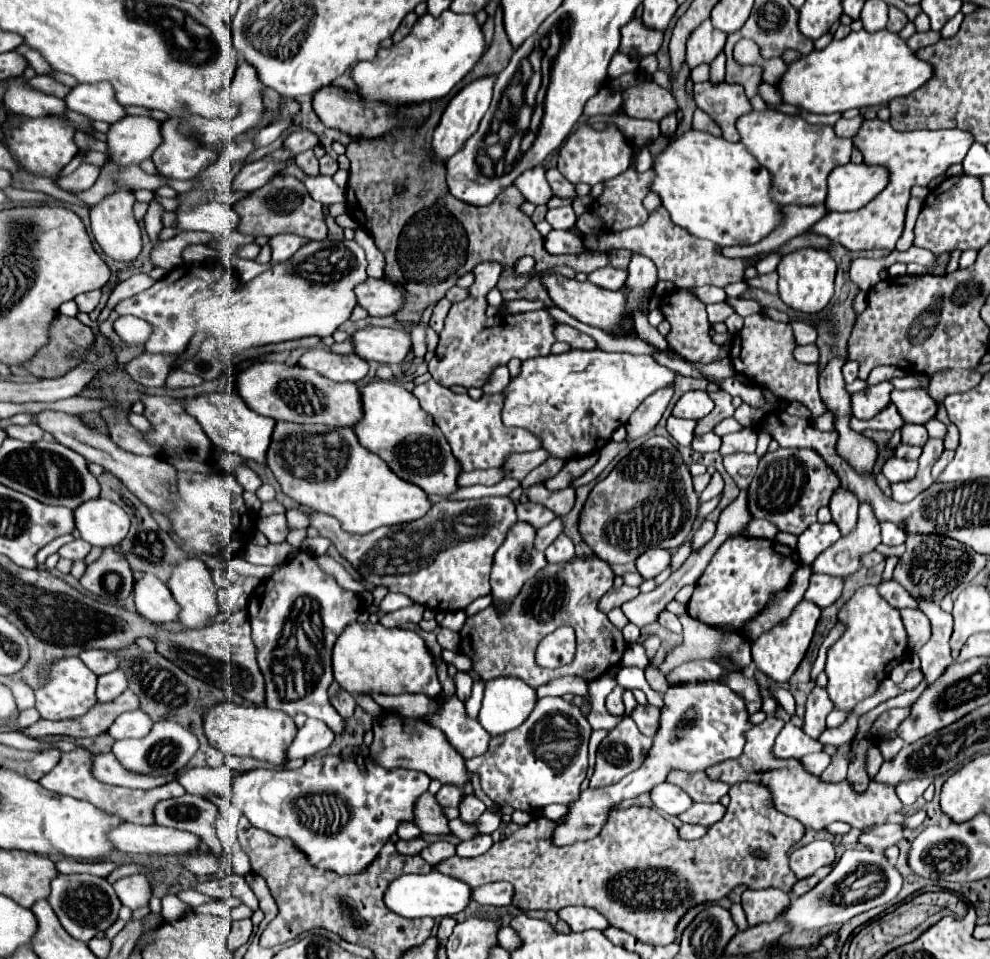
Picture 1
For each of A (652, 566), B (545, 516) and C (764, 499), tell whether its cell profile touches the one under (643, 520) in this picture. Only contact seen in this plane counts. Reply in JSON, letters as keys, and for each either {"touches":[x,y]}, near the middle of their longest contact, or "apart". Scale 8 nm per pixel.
{"A":{"touches":[652,548]},"B":"apart","C":"apart"}

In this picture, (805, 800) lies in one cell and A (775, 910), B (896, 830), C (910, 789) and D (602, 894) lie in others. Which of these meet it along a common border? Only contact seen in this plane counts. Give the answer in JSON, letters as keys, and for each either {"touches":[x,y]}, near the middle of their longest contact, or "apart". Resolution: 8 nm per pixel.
{"A":"apart","B":{"touches":[873,827]},"C":{"touches":[899,799]},"D":{"touches":[771,804]}}

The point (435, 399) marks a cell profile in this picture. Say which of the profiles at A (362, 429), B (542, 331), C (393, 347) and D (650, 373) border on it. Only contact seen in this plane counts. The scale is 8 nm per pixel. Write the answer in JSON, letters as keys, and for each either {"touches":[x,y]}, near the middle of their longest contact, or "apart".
{"A":{"touches":[439,428]},"B":{"touches":[440,383]},"C":"apart","D":{"touches":[517,426]}}

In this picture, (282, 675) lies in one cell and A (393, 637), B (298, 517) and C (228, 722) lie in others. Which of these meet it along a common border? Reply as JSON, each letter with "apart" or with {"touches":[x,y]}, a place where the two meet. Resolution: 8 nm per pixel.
{"A":{"touches":[332,648]},"B":"apart","C":{"touches":[279,710]}}

